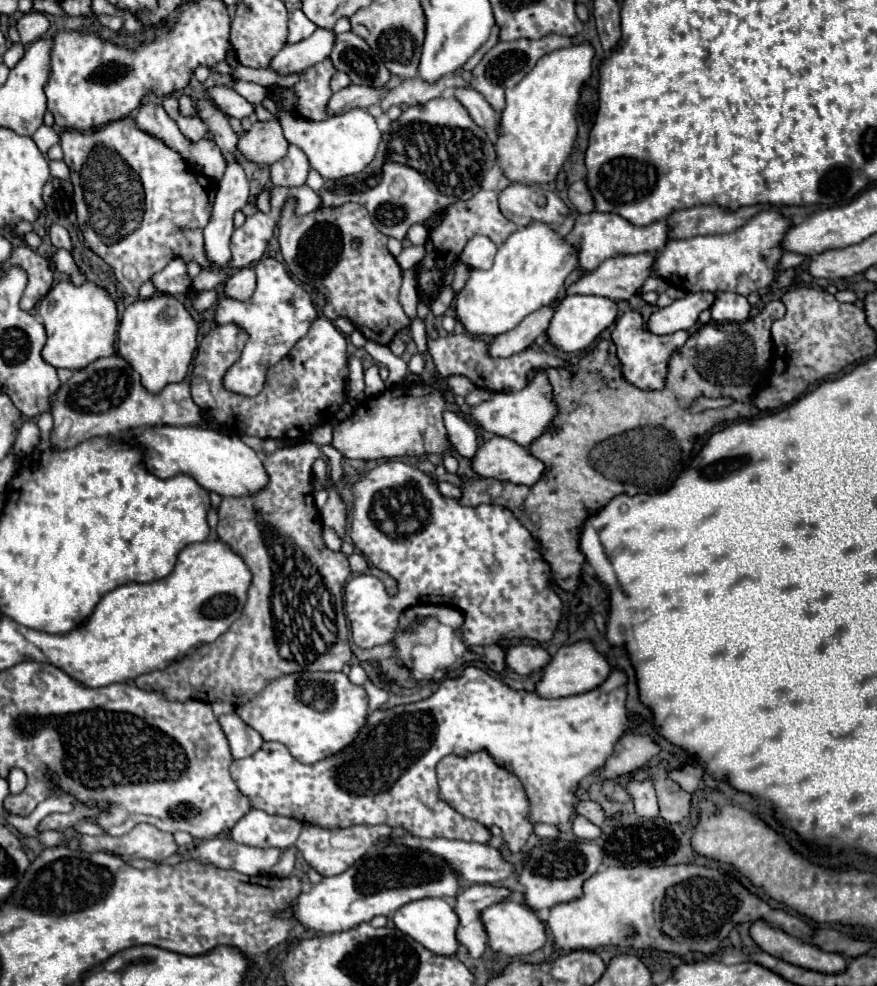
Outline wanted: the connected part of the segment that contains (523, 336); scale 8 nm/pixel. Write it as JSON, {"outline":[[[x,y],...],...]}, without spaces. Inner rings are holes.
{"outline":[[[554,300],[552,304],[544,306],[544,308],[538,308],[536,312],[528,314],[514,330],[510,332],[504,332],[500,336],[496,336],[492,340],[492,346],[490,346],[490,354],[492,356],[512,356],[524,348],[528,348],[530,344],[534,344],[534,340],[546,332],[552,316],[554,316],[554,310],[558,306],[560,300]]]}

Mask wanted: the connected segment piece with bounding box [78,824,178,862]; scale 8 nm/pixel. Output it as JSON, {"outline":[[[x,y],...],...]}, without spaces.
{"outline":[[[138,824],[124,836],[80,836],[78,840],[84,852],[110,852],[116,856],[138,856],[152,862],[162,862],[178,850],[174,836],[158,830],[150,824]]]}

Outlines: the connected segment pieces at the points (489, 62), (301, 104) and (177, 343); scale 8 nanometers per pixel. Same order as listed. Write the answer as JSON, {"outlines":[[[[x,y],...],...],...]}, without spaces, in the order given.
{"outlines":[[[[548,34],[548,36],[542,36],[538,40],[514,40],[514,42],[498,42],[492,50],[488,50],[484,54],[484,58],[478,62],[478,66],[472,70],[472,78],[470,78],[470,88],[474,88],[476,92],[480,92],[488,104],[500,114],[504,110],[504,92],[506,88],[512,88],[516,86],[534,66],[536,62],[558,50],[558,48],[566,48],[566,46],[572,46],[572,36],[560,36],[560,34]]],[[[324,60],[302,70],[300,80],[290,90],[296,94],[296,114],[306,120],[326,120],[326,104],[332,96],[330,80],[336,74],[332,60]]],[[[154,294],[146,300],[132,302],[120,320],[118,354],[124,356],[142,376],[142,384],[150,392],[160,392],[170,382],[188,376],[194,352],[198,348],[198,324],[190,310],[170,294]]]]}

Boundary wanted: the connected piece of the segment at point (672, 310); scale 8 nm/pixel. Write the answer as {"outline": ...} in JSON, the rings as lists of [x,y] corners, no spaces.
{"outline":[[[696,292],[680,300],[674,300],[666,308],[658,308],[646,322],[652,334],[674,334],[678,330],[688,330],[698,322],[698,314],[708,310],[714,302],[714,294]]]}

